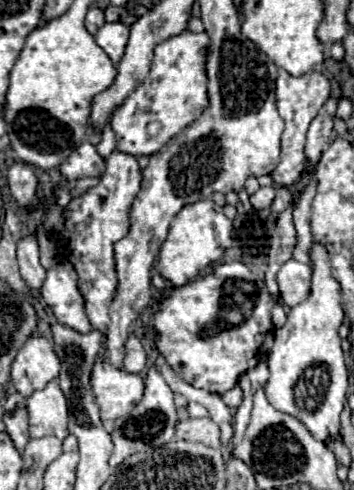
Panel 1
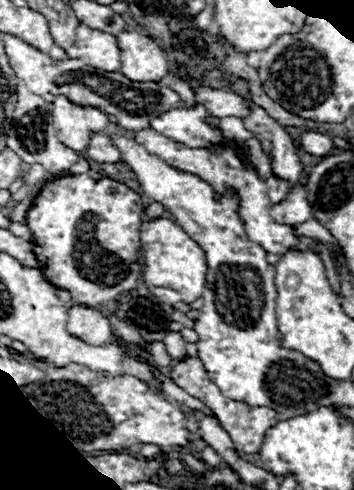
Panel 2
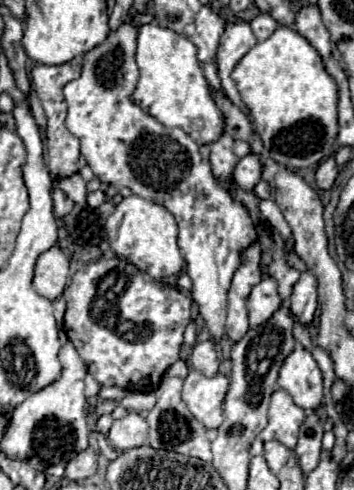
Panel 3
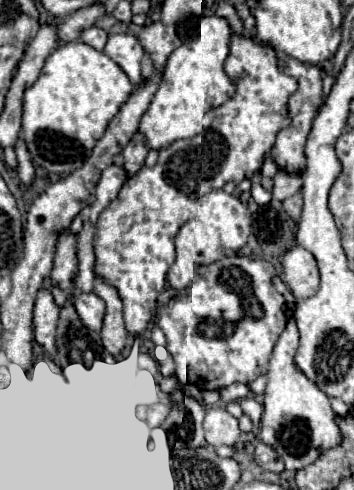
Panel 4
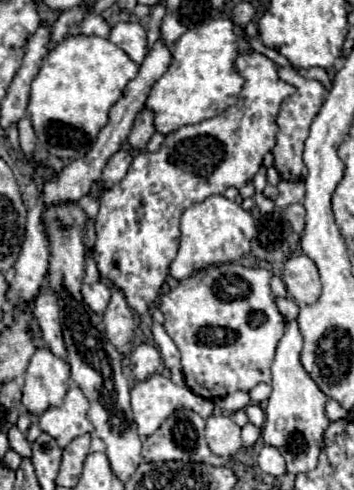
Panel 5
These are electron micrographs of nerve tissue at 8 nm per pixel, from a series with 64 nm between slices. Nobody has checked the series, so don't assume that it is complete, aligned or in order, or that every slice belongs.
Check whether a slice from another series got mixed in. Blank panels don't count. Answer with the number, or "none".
none

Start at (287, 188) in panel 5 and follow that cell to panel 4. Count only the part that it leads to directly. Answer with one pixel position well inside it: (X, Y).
(286, 185)

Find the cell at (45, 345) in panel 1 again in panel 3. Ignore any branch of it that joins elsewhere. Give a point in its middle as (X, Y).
(298, 375)

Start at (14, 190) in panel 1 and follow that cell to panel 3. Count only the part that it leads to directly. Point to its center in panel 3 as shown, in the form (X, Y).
(326, 173)

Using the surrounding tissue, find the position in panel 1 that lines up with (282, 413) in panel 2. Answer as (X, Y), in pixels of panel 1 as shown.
(271, 72)

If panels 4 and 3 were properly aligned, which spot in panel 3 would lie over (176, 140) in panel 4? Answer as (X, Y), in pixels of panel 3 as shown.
(181, 130)

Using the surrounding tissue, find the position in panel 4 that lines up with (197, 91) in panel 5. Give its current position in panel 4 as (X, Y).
(192, 105)

